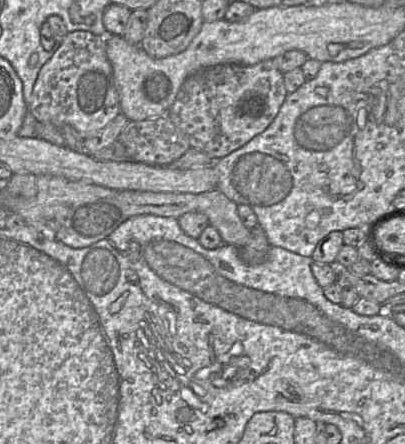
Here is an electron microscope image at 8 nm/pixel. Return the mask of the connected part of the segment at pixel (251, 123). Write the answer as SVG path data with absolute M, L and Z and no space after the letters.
M272 60L248 66L219 64L193 73L183 82L168 117L192 148L208 154L215 161L265 131L287 94L284 74L274 66Z

